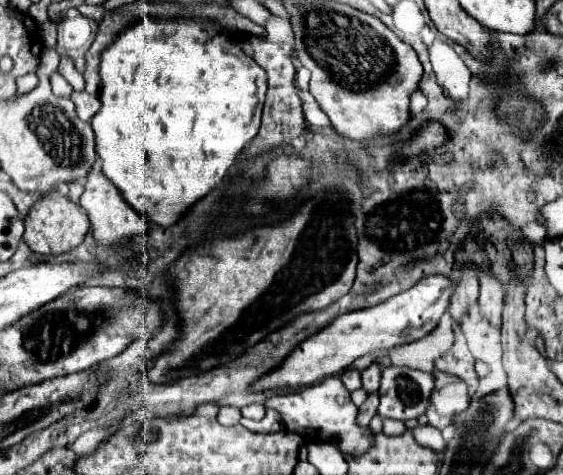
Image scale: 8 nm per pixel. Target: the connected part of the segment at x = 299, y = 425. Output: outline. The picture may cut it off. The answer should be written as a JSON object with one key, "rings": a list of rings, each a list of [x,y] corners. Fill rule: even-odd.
{"rings":[[[327,377],[317,385],[303,387],[295,393],[277,395],[265,401],[267,409],[275,409],[281,415],[281,421],[287,431],[299,431],[309,441],[333,441],[347,455],[363,455],[371,446],[370,428],[357,425],[359,409],[351,401],[349,391],[343,387],[339,377]],[[315,431],[315,433],[301,433]]]}

